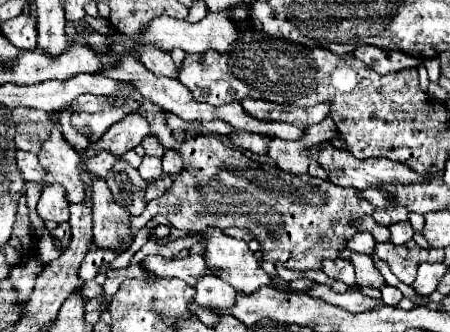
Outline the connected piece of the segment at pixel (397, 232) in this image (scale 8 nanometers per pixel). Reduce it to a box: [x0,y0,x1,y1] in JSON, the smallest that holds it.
[387,222,413,244]

